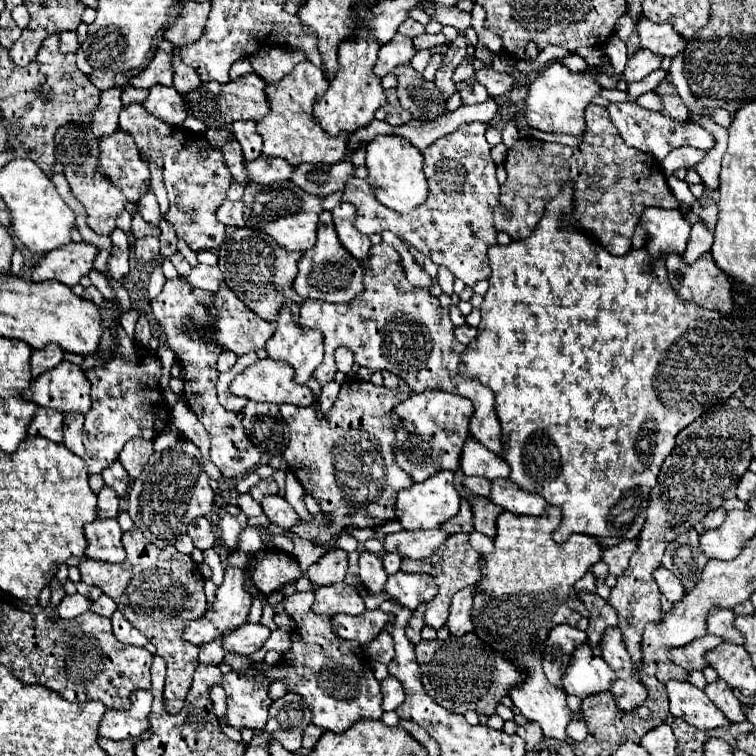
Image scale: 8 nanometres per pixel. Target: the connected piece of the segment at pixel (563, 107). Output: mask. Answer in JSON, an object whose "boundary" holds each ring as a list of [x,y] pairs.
{"boundary":[[[555,61],[529,85],[529,95],[525,101],[525,121],[529,127],[547,133],[573,135],[585,133],[585,107],[601,95],[601,85],[597,73],[573,73],[563,63]]]}

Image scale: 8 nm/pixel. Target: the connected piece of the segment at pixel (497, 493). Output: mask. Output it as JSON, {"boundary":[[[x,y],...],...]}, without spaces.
{"boundary":[[[493,479],[489,499],[495,505],[503,507],[505,511],[511,511],[517,515],[543,515],[547,507],[541,495],[521,491],[521,487],[517,487],[517,483],[513,483],[511,479]]]}

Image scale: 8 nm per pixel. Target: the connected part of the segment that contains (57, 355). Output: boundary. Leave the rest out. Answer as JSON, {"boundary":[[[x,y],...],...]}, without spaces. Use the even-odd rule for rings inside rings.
{"boundary":[[[49,343],[47,347],[43,347],[39,351],[33,351],[33,355],[31,355],[33,377],[39,377],[45,371],[51,371],[59,363],[63,363],[63,355],[65,355],[65,351],[61,347],[57,347],[55,343]]]}

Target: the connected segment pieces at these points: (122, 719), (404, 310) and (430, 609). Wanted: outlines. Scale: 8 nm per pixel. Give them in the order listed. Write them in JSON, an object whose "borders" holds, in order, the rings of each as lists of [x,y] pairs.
{"borders":[[[[149,689],[133,691],[131,709],[125,711],[109,709],[101,721],[99,735],[113,741],[137,739],[143,731],[149,729],[151,705],[153,705],[153,695]]],[[[373,245],[369,259],[363,261],[365,269],[365,291],[359,293],[351,303],[317,303],[305,299],[299,313],[299,325],[309,329],[319,329],[325,337],[325,359],[315,369],[313,377],[323,387],[335,373],[335,351],[347,347],[355,355],[355,363],[369,367],[373,371],[391,371],[403,377],[409,387],[417,393],[427,389],[443,389],[473,401],[475,413],[471,417],[471,435],[497,455],[505,453],[505,443],[501,437],[501,425],[495,413],[495,395],[489,387],[481,385],[479,379],[465,379],[459,375],[459,361],[467,345],[459,343],[453,335],[455,325],[449,313],[439,307],[439,301],[431,297],[429,291],[411,289],[401,271],[399,253],[387,245]]],[[[455,533],[449,535],[447,541],[443,543],[441,549],[437,549],[429,559],[423,561],[413,561],[413,559],[403,559],[401,565],[403,571],[417,571],[417,573],[429,573],[435,575],[439,593],[435,595],[433,601],[427,603],[427,611],[425,611],[425,623],[431,625],[433,629],[439,629],[445,625],[445,619],[449,617],[449,603],[453,599],[453,595],[457,591],[461,591],[463,587],[475,585],[481,579],[481,557],[477,551],[473,551],[473,547],[469,547],[469,537],[465,533]]]]}

